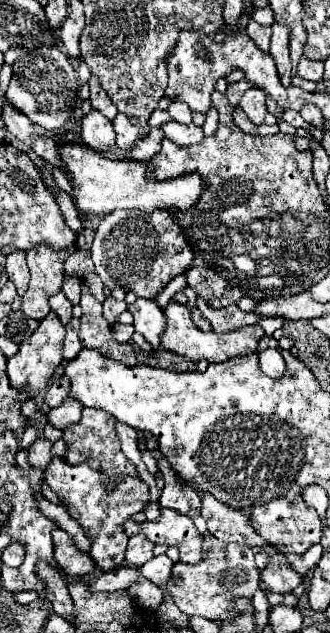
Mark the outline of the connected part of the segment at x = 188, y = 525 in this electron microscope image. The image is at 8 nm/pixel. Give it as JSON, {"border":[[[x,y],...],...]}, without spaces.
{"border":[[[161,507],[161,515],[155,521],[147,521],[143,525],[127,519],[123,523],[125,535],[133,537],[143,533],[149,541],[161,545],[175,545],[181,553],[181,561],[189,565],[197,565],[201,561],[201,533],[195,529],[193,519],[177,513],[175,509]]]}

